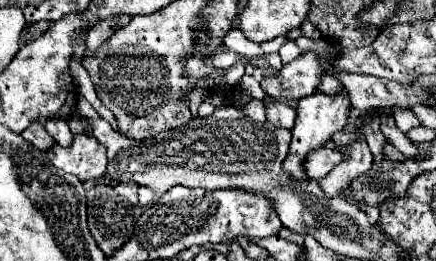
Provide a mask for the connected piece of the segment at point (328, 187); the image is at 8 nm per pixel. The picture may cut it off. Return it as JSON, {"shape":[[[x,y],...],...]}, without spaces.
{"shape":[[[355,141],[353,145],[349,145],[345,159],[331,173],[317,179],[325,199],[343,197],[345,187],[349,187],[349,183],[353,179],[357,179],[359,175],[369,171],[371,163],[373,163],[373,155],[371,155],[365,141]]]}

